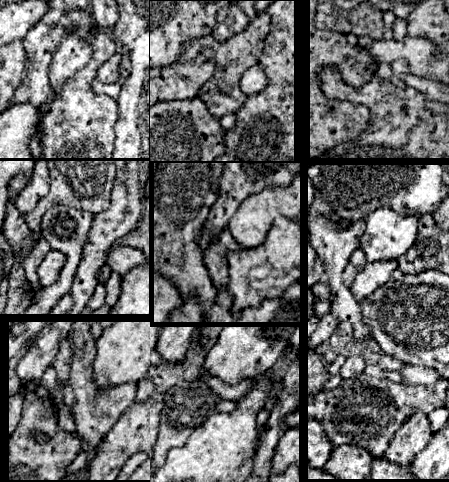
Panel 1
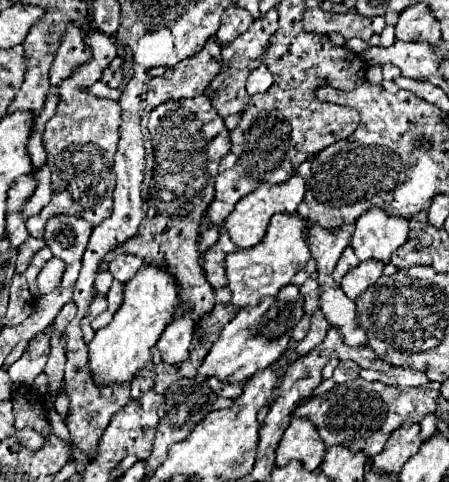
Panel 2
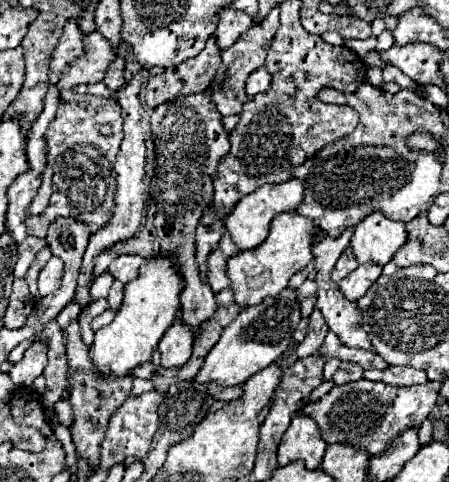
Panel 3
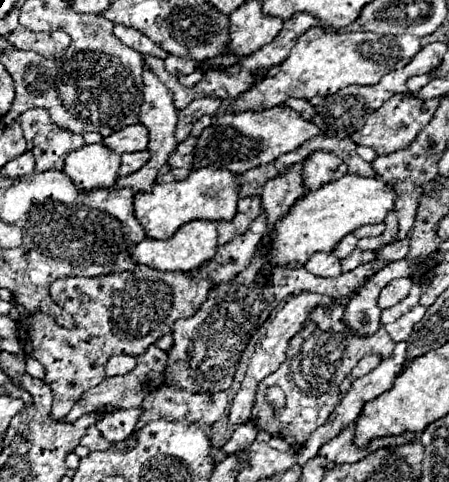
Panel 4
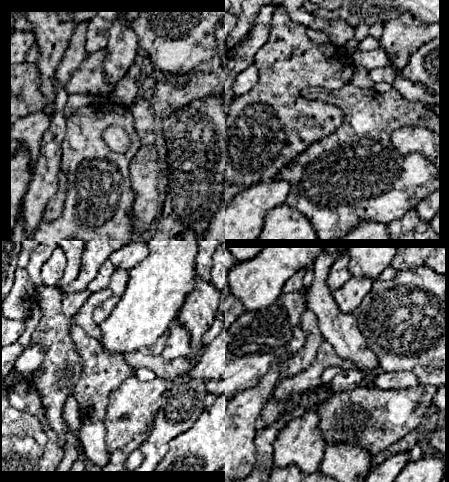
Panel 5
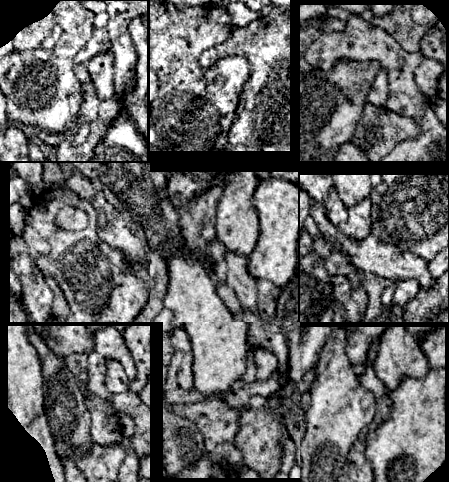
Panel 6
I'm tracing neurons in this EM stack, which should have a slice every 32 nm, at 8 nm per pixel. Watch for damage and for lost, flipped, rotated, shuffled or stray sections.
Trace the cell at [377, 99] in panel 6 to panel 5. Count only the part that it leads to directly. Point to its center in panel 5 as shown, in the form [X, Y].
[433, 203]

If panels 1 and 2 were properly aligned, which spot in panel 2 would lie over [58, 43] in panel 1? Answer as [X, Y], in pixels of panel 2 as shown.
[59, 46]

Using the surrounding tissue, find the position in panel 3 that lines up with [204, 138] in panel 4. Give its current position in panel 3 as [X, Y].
[292, 321]

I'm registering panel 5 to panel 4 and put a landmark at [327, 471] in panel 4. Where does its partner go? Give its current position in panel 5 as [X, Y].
[35, 99]

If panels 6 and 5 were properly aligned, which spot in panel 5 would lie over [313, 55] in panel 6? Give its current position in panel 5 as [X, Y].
[399, 135]

